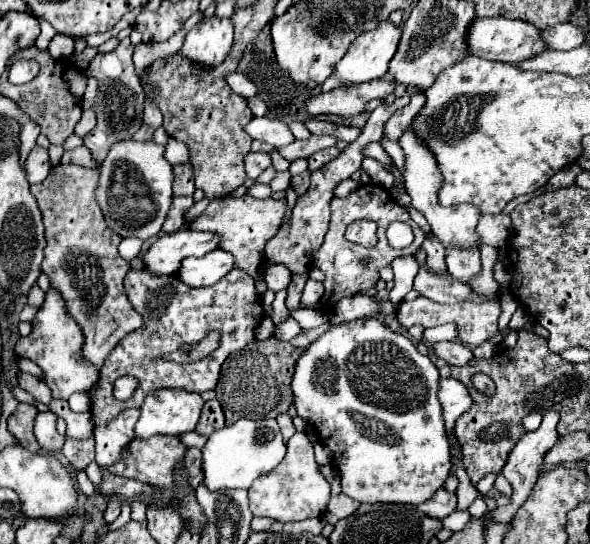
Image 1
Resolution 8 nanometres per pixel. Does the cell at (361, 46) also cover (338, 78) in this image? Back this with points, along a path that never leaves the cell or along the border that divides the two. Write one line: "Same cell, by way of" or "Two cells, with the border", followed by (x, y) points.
Same cell, by way of (353, 62)

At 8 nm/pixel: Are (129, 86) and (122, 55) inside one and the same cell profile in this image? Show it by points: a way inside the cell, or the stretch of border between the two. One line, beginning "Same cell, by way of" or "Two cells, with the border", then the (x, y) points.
Same cell, by way of (128, 71)

